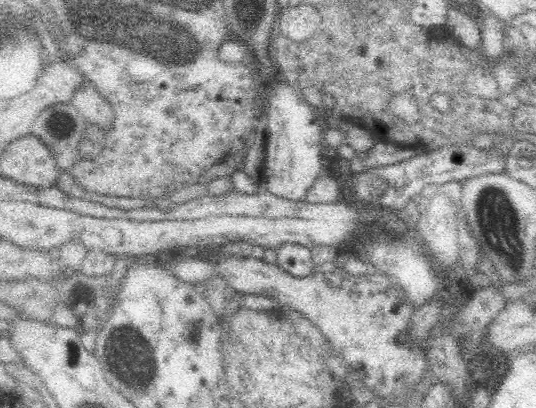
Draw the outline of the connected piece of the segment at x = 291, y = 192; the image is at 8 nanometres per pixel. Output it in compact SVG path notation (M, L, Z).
M271 82L265 89L267 96L266 119L266 156L263 172L262 190L274 194L280 200L301 201L304 200L307 190L313 186L315 180L319 178L322 170L323 142L325 141L325 124L327 121L310 102L297 86L291 87L287 82Z

